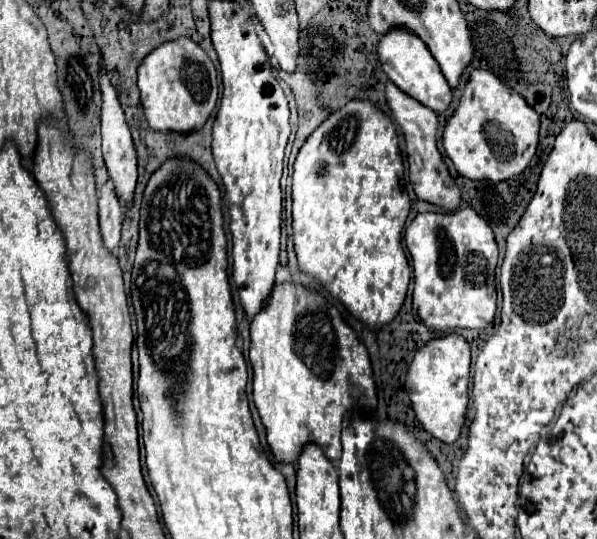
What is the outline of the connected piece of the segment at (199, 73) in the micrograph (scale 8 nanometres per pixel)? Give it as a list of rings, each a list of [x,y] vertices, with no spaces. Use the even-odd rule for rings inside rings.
[[[186,36],[160,44],[160,48],[154,48],[140,62],[138,88],[144,116],[150,128],[166,134],[188,134],[202,128],[218,98],[214,64],[210,62],[208,54],[192,38]]]

